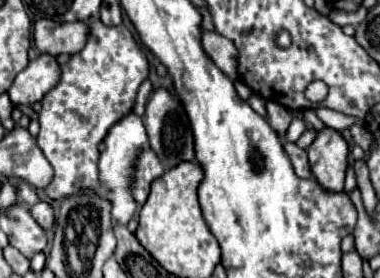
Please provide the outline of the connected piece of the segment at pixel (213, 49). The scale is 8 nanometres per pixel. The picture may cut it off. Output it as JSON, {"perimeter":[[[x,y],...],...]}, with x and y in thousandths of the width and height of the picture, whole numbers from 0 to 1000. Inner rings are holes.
{"perimeter":[[[534,112],[529,126],[529,162],[539,176],[539,191],[555,205],[555,219],[603,277],[603,284],[624,284],[624,176],[613,162],[613,147],[597,147],[587,126],[566,119],[566,112]]]}

